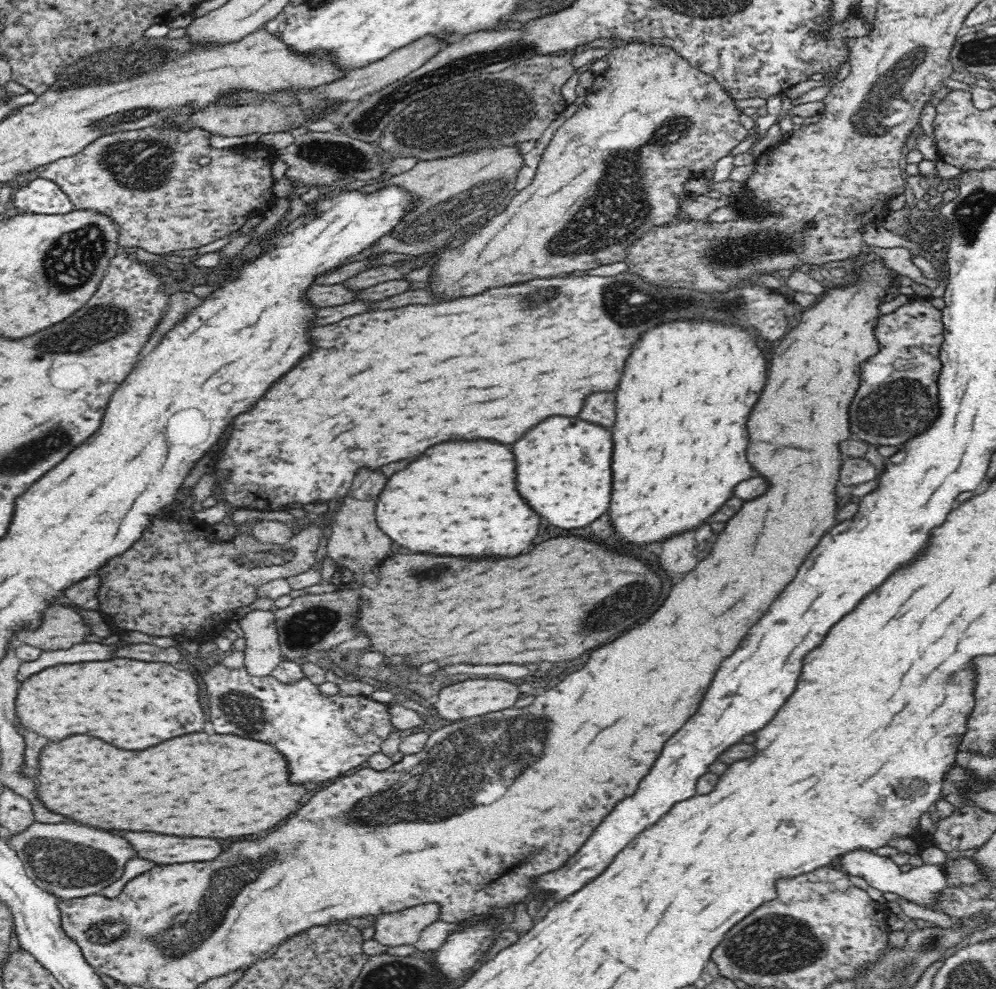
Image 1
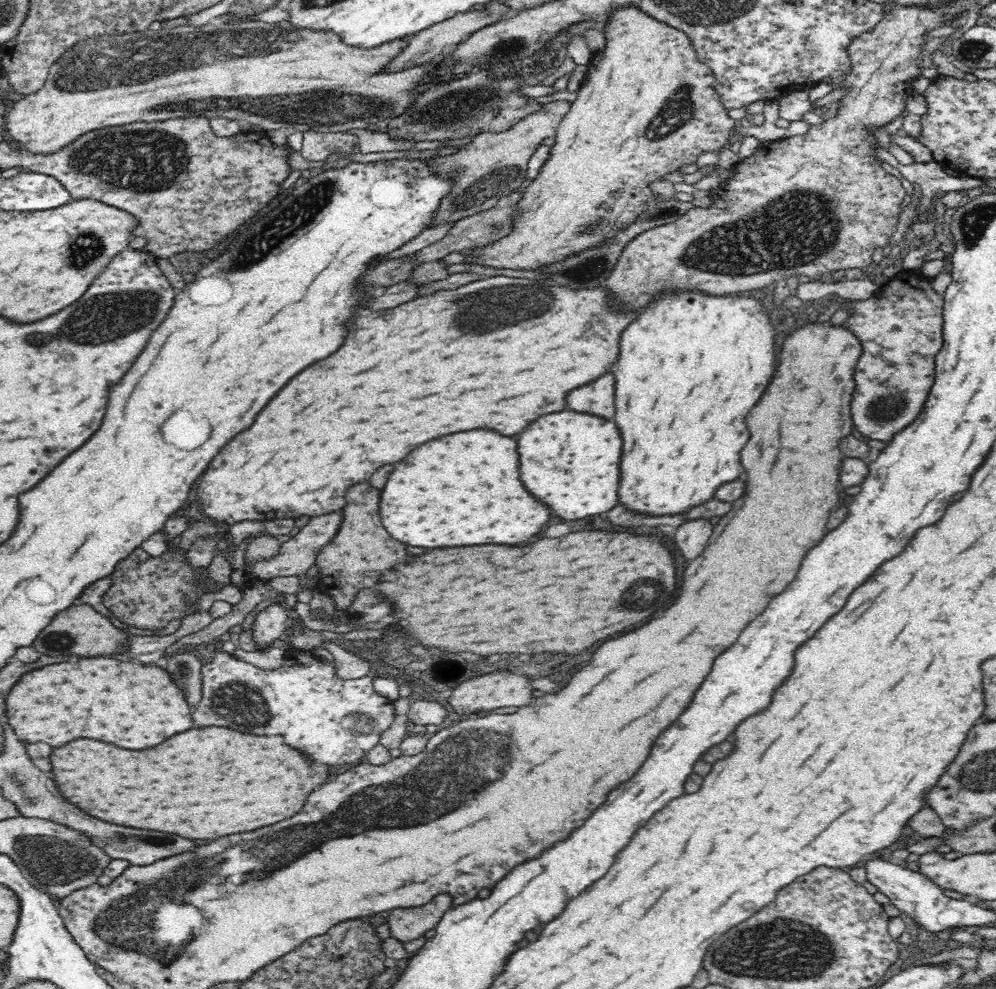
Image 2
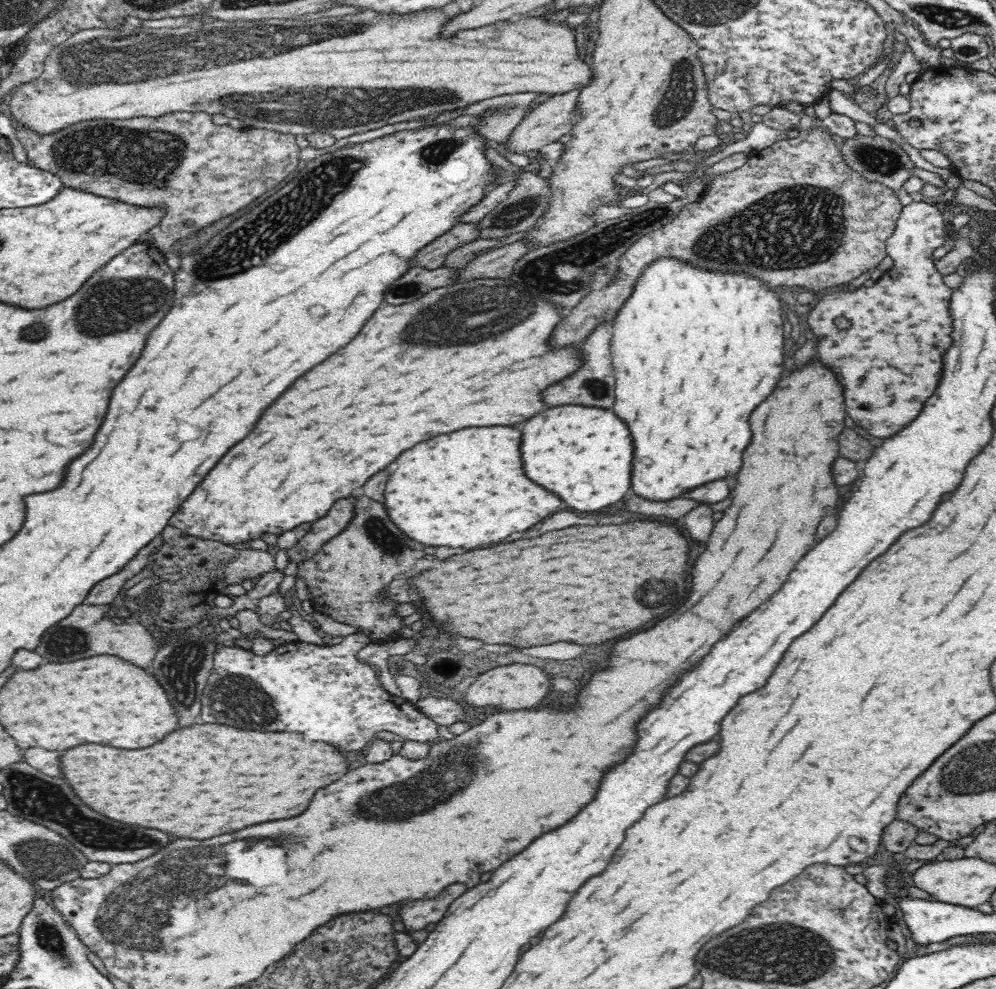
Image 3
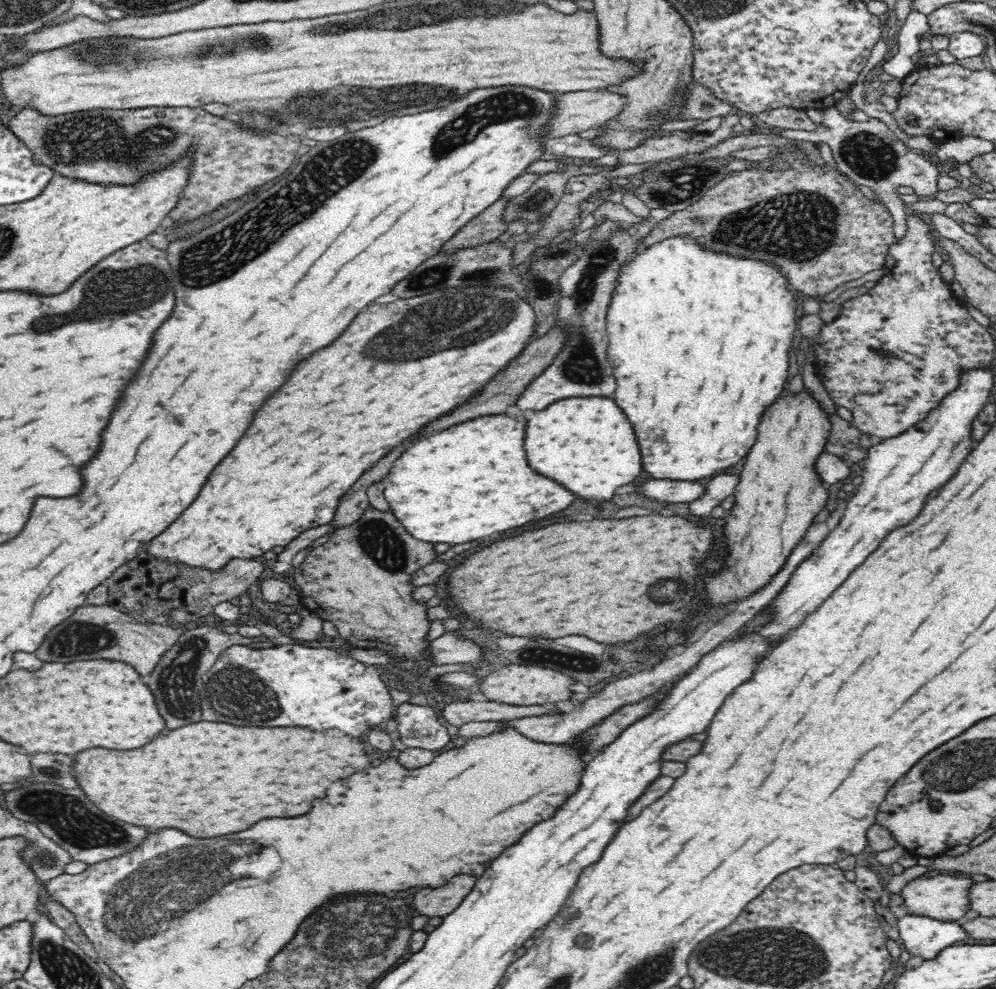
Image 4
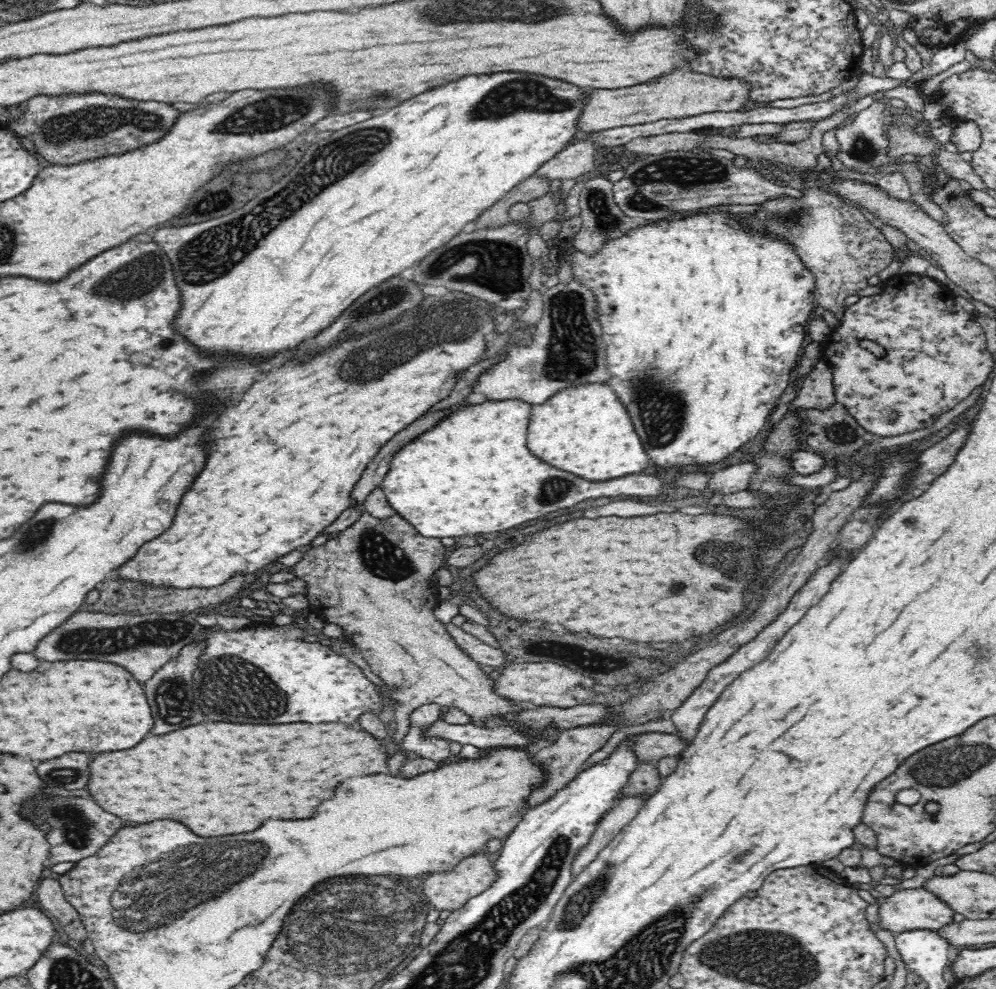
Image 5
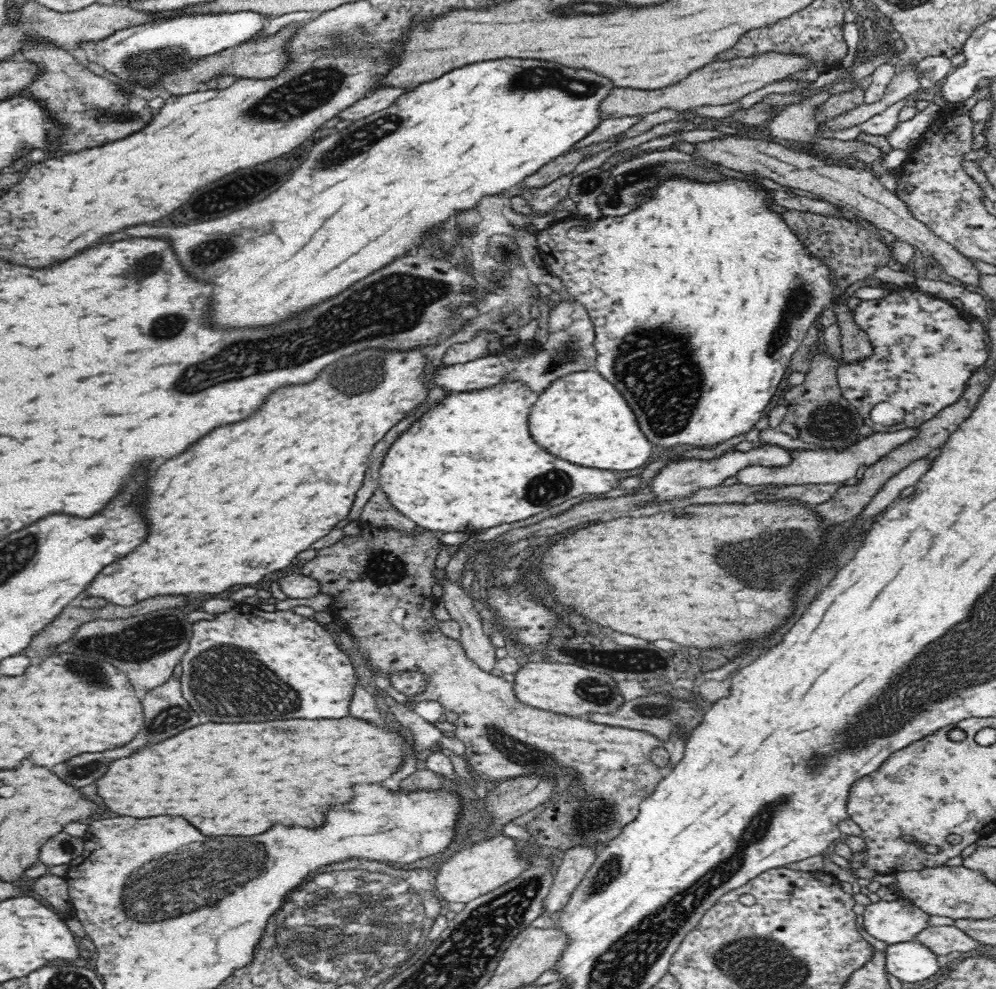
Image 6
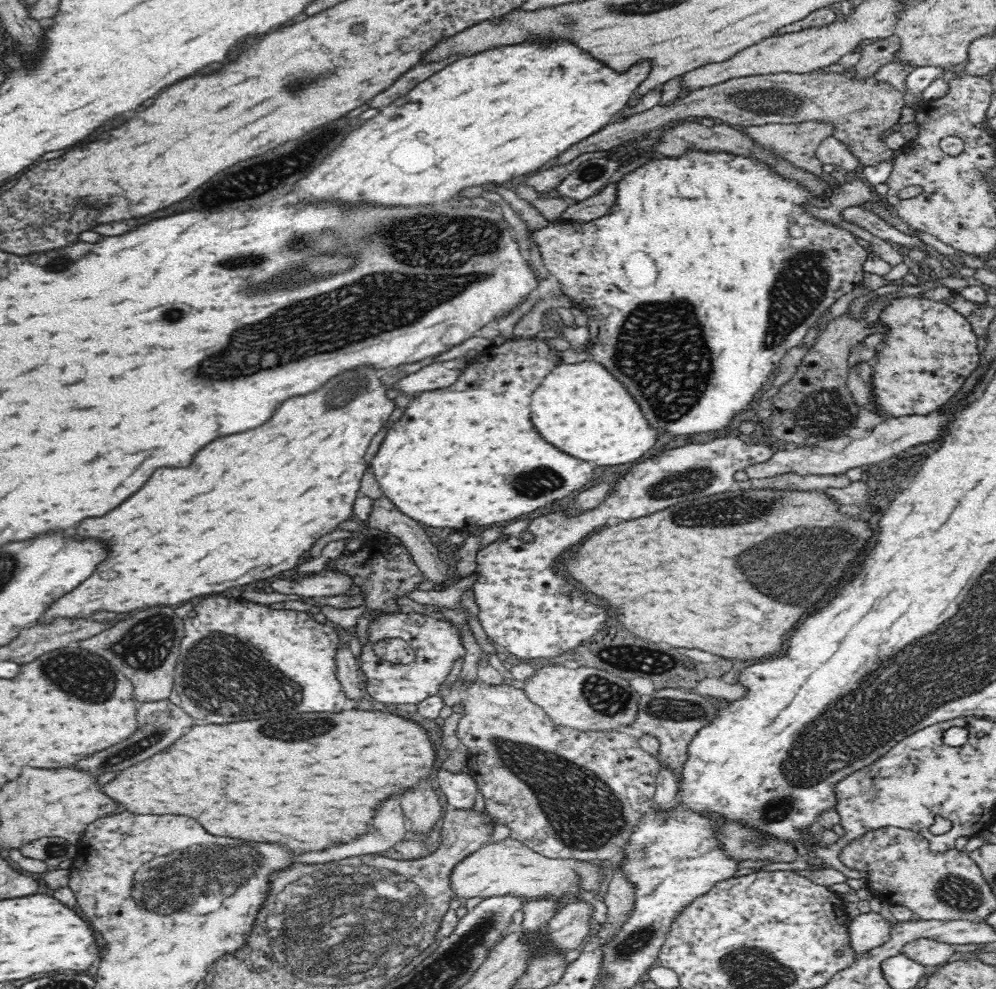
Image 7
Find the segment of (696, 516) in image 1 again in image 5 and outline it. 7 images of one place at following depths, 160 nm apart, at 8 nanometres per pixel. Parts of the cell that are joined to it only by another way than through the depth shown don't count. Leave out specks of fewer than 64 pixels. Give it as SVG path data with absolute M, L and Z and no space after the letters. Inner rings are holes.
M696 210L696 212L676 212L668 218L660 218L658 221L632 228L622 236L618 234L618 238L608 238L594 254L578 251L573 242L574 237L556 237L552 244L552 249L557 249L556 262L568 263L571 266L572 276L576 277L576 283L586 287L594 295L596 313L602 327L601 337L606 343L605 364L610 372L610 386L616 390L618 398L628 408L650 460L658 466L682 468L688 464L695 466L716 464L719 460L728 458L732 452L736 452L742 444L752 440L764 428L762 424L766 424L770 410L774 408L776 400L784 394L784 390L790 384L791 373L794 372L800 350L809 342L806 328L812 318L810 314L818 304L813 296L813 290L817 285L816 277L800 262L798 254L792 250L788 242L774 238L770 234L752 232L750 228L746 230L742 226L746 226L746 223L741 220L740 214L730 211L698 212Z

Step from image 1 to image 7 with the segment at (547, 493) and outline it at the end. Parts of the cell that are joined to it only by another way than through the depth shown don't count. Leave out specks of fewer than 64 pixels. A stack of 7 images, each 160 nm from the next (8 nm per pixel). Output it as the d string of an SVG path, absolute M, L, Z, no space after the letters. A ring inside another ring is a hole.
M588 358L581 362L584 364L578 366L562 366L564 362L560 362L544 376L544 384L541 383L536 394L532 394L532 422L536 430L546 442L554 444L566 454L591 464L594 462L598 466L628 464L642 458L648 450L654 448L656 430L650 428L648 420L638 408L638 402L628 394L622 384L618 384L618 380L602 364L594 362L593 359L588 362Z

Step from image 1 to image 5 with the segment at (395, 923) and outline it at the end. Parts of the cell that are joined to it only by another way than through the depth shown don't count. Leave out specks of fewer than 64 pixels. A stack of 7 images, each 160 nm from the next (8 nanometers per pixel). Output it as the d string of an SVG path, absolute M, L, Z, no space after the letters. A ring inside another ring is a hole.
M476 854L463 860L450 871L433 873L424 880L420 890L424 891L425 900L429 902L433 909L438 911L454 911L461 908L468 900L475 898L477 894L482 894L488 890L498 878L500 873L494 869L494 862L490 860L489 854Z

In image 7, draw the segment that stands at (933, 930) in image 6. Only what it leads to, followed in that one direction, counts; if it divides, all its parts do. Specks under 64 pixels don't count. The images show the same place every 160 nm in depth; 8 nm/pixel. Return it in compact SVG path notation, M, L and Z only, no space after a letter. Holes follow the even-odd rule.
M921 938L905 944L902 953L912 961L918 961L920 965L938 966L948 963L948 958L952 953L956 953L956 950L954 945Z

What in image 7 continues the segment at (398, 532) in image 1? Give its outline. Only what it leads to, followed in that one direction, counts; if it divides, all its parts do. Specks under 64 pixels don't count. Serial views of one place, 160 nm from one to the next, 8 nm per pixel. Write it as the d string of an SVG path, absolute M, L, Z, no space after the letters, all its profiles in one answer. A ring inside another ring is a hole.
M536 338L508 339L500 345L491 345L482 352L474 354L463 369L463 373L460 374L460 380L456 380L452 386L416 396L408 404L404 416L388 430L384 442L380 444L380 450L372 458L374 476L376 476L385 497L389 498L400 509L400 512L418 522L424 522L432 528L456 528L458 530L458 528L466 528L466 526L490 526L490 524L512 520L512 518L523 518L550 507L554 500L562 500L562 498L570 497L587 488L594 478L594 466L584 460L576 460L576 458L564 454L562 450L554 448L552 444L544 442L544 438L540 438L540 434L536 432L536 428L530 422L530 396L532 396L532 390L536 384L534 384L534 380L528 380L528 378L530 376L546 376L550 373L552 368L560 363L558 355L558 352L546 345L546 342Z

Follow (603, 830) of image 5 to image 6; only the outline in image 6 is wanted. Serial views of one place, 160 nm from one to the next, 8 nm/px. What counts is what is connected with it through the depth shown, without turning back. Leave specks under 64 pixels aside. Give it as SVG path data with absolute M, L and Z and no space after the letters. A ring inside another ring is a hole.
M572 848L559 856L553 886L543 901L544 915L556 917L568 906L572 893L580 886L598 854L599 850L595 848Z

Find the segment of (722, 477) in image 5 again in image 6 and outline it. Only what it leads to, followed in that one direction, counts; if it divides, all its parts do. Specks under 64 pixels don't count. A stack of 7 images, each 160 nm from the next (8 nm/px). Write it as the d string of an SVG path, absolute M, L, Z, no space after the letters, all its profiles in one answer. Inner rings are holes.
M909 427L900 430L892 430L888 432L874 431L854 444L850 444L848 448L822 449L788 449L790 453L790 462L786 466L760 466L754 465L746 467L735 474L738 482L748 486L759 485L802 485L802 484L839 484L853 476L862 465L869 467L871 464L878 462L883 456L897 449L901 444L911 441L919 431L918 427Z

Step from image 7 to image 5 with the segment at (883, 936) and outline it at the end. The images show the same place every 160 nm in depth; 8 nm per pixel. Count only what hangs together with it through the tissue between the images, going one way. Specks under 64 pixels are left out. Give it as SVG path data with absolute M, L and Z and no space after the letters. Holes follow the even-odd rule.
M923 888L917 890L902 890L895 892L890 898L886 898L879 906L878 923L875 928L889 930L893 934L900 934L911 930L936 931L942 926L953 923L954 912L941 902L935 894Z

